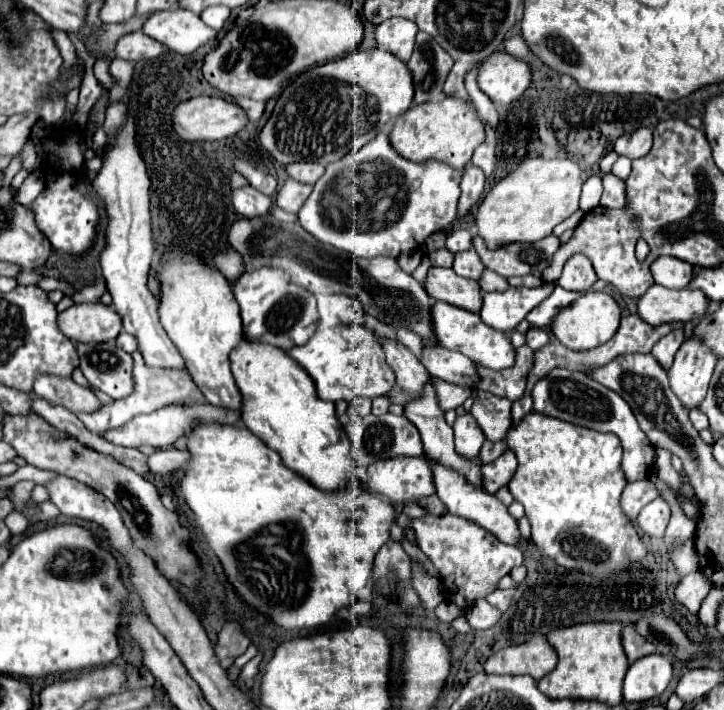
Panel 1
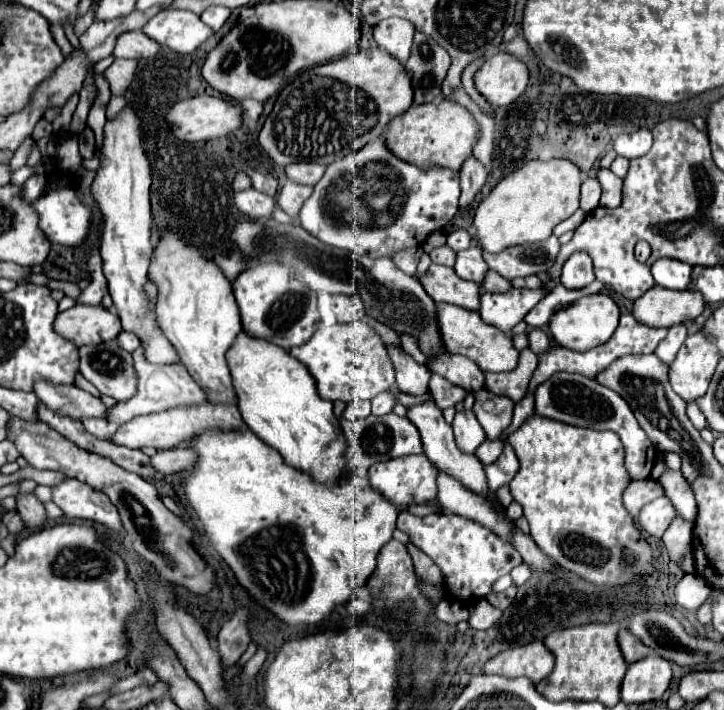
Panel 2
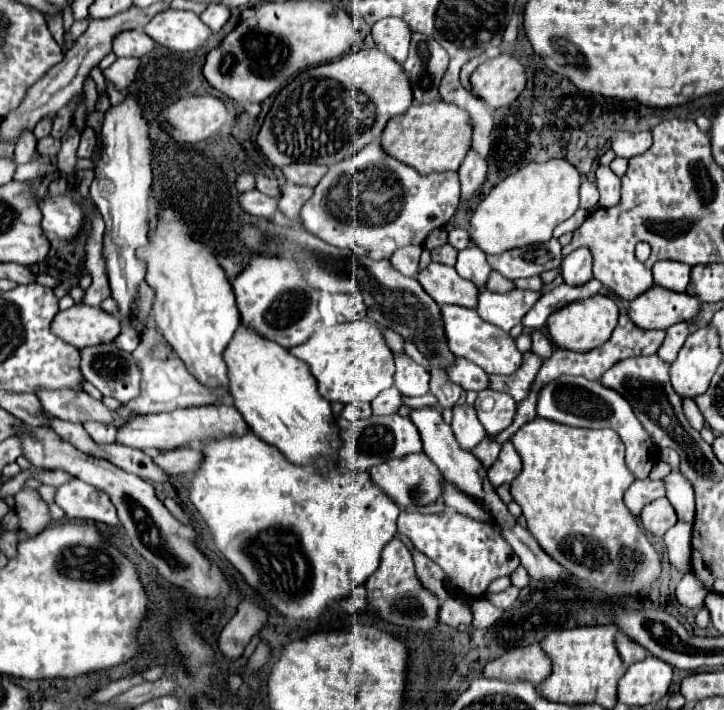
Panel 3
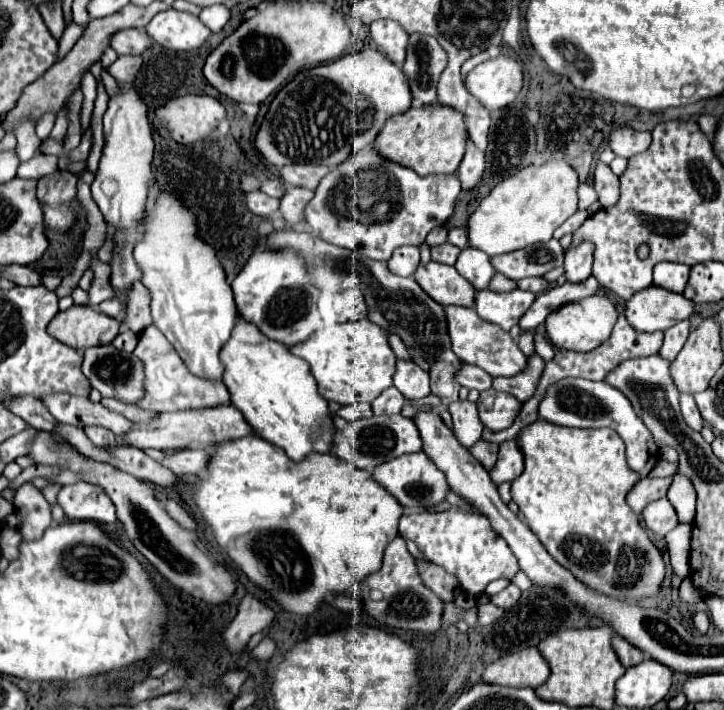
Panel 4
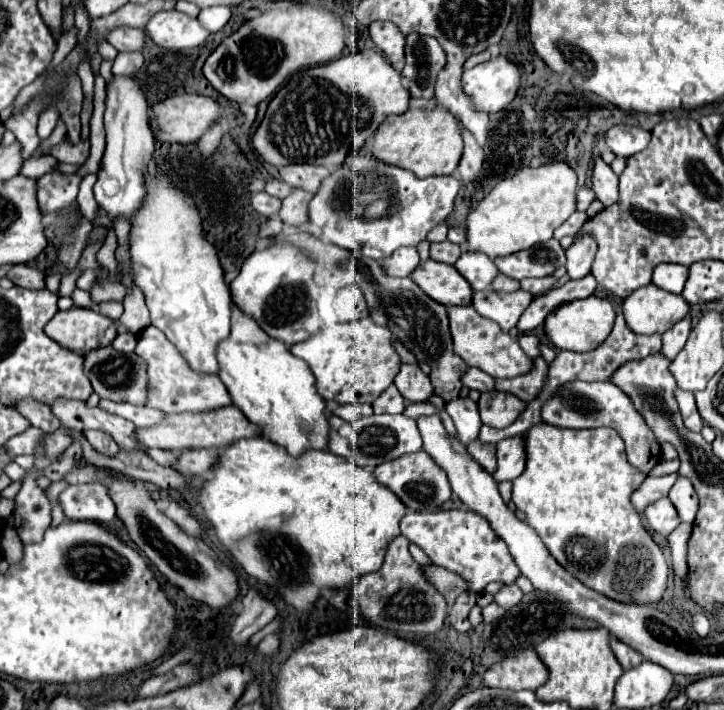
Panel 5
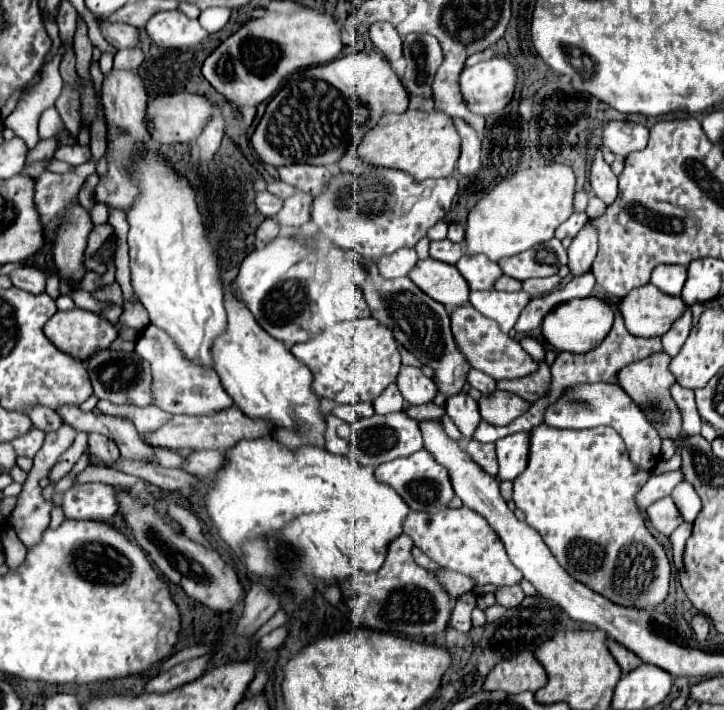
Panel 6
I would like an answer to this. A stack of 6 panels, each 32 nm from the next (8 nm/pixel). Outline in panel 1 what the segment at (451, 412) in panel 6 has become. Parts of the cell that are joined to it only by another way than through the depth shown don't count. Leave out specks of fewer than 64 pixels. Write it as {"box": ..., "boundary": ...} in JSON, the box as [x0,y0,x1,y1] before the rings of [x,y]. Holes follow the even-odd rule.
{"box":[454,414,486,462],"boundary":[[[464,414],[456,418],[454,436],[456,436],[456,452],[468,462],[476,462],[486,438],[482,430],[476,426],[476,420],[472,418],[472,414]]]}

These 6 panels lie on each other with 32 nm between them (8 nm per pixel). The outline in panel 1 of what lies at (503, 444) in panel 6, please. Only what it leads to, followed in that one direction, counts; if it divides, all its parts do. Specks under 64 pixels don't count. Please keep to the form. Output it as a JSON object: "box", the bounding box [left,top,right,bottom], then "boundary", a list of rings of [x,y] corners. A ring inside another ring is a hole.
{"box":[482,450,516,494],"boundary":[[[506,450],[498,460],[494,460],[492,464],[482,464],[482,486],[484,490],[488,490],[490,494],[496,494],[502,486],[506,486],[512,478],[512,474],[516,472],[516,456],[512,454],[512,450]]]}

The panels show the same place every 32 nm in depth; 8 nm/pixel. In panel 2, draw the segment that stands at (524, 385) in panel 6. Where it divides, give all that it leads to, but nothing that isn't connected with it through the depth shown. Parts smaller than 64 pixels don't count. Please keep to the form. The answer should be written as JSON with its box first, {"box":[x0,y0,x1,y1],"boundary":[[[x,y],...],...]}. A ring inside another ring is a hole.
{"box":[484,348,536,402],"boundary":[[[530,348],[520,350],[518,366],[510,372],[496,374],[496,372],[484,372],[484,390],[490,390],[498,396],[508,396],[514,402],[518,402],[528,388],[528,378],[532,378],[532,370],[536,368],[536,354]]]}

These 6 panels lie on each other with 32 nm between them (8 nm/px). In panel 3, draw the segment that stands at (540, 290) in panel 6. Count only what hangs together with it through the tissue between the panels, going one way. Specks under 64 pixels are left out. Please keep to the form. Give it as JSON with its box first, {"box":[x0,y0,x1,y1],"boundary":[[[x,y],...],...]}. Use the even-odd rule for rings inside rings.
{"box":[514,276,544,290],"boundary":[[[538,276],[520,278],[520,280],[514,280],[514,284],[516,284],[516,288],[528,288],[528,290],[542,290],[544,288],[544,282]]]}

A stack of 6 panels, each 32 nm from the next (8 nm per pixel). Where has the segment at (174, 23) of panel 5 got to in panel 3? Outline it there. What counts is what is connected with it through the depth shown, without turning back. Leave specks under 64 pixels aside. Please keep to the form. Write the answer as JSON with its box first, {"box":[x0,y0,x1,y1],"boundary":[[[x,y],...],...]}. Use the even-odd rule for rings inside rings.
{"box":[144,8,212,52],"boundary":[[[172,8],[156,14],[144,26],[144,32],[160,46],[174,52],[192,52],[212,34],[212,30],[194,12]]]}

